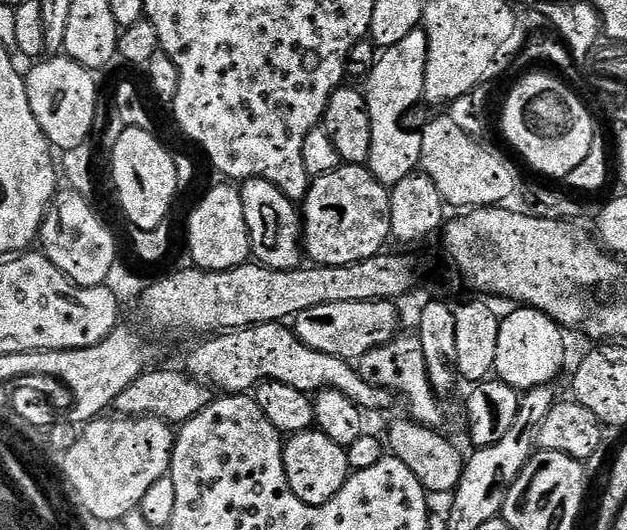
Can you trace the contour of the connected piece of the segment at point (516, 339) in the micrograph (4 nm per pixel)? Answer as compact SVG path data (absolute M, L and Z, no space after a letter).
M513 308L516 309L500 321L495 375L521 393L529 392L531 388L551 385L552 379L564 368L565 329L536 308Z

